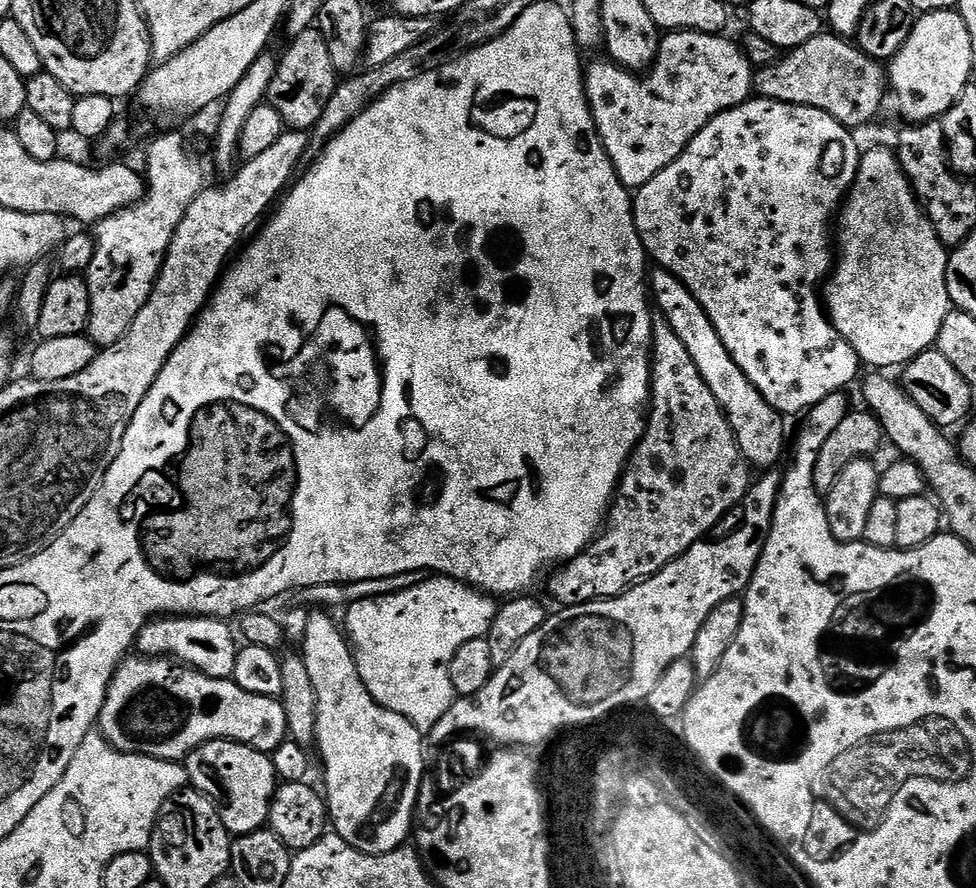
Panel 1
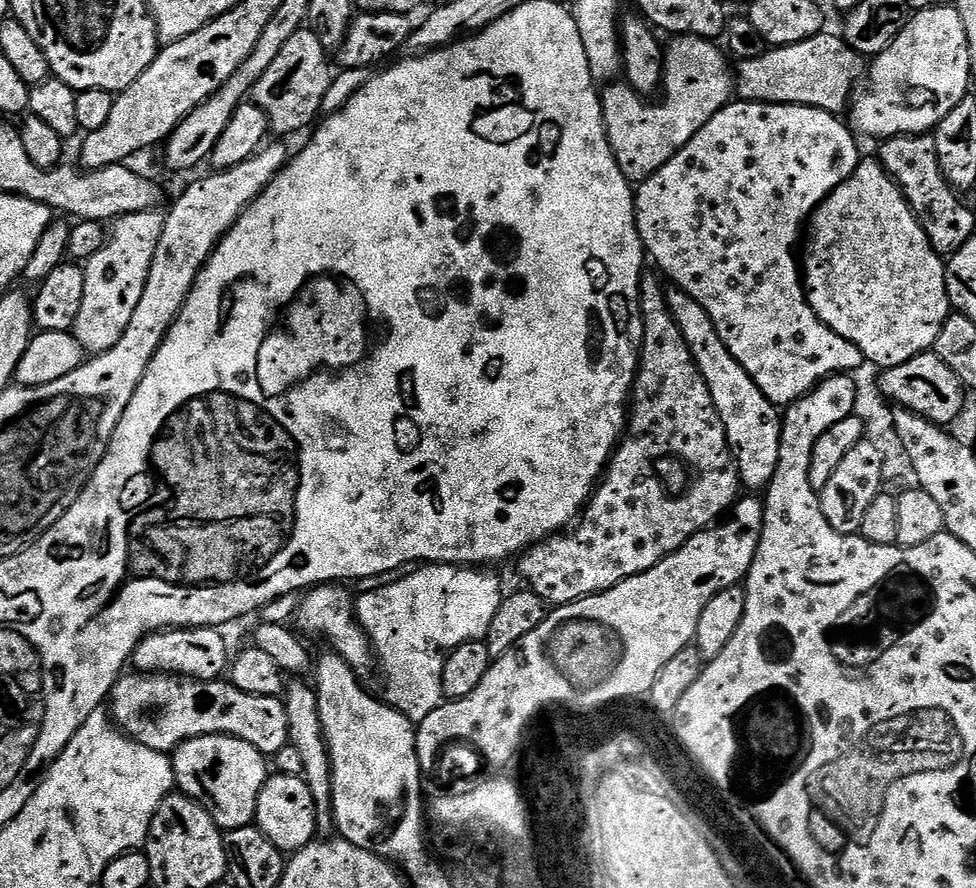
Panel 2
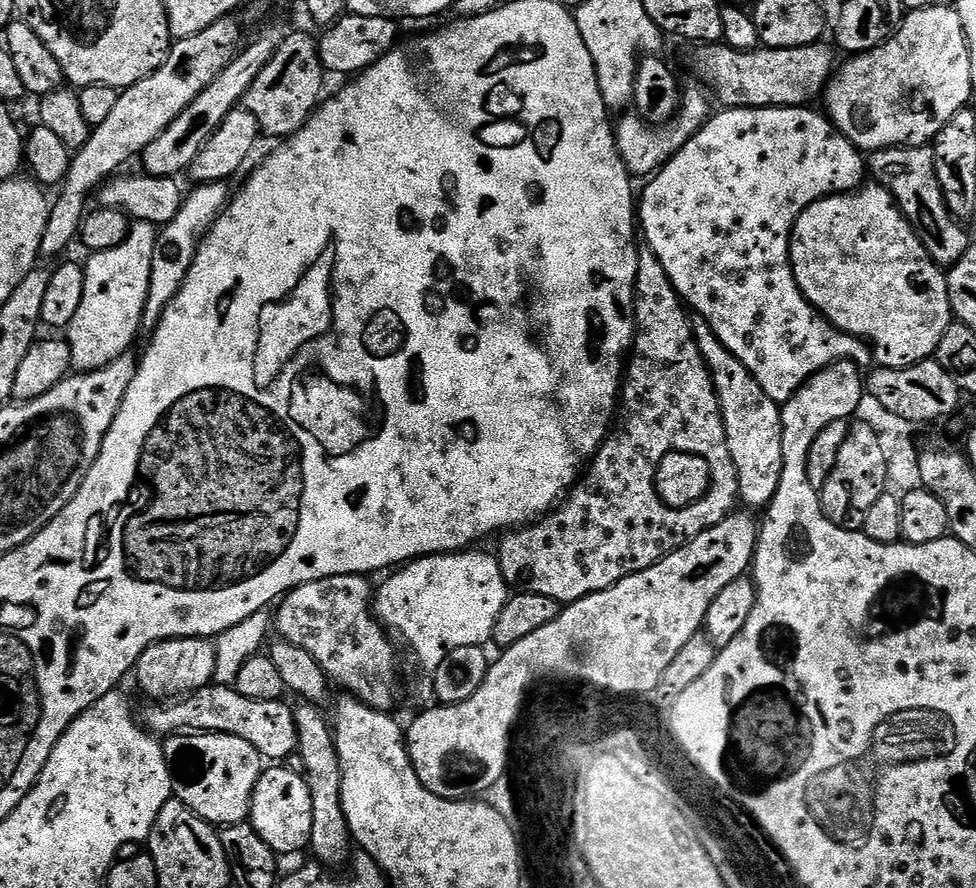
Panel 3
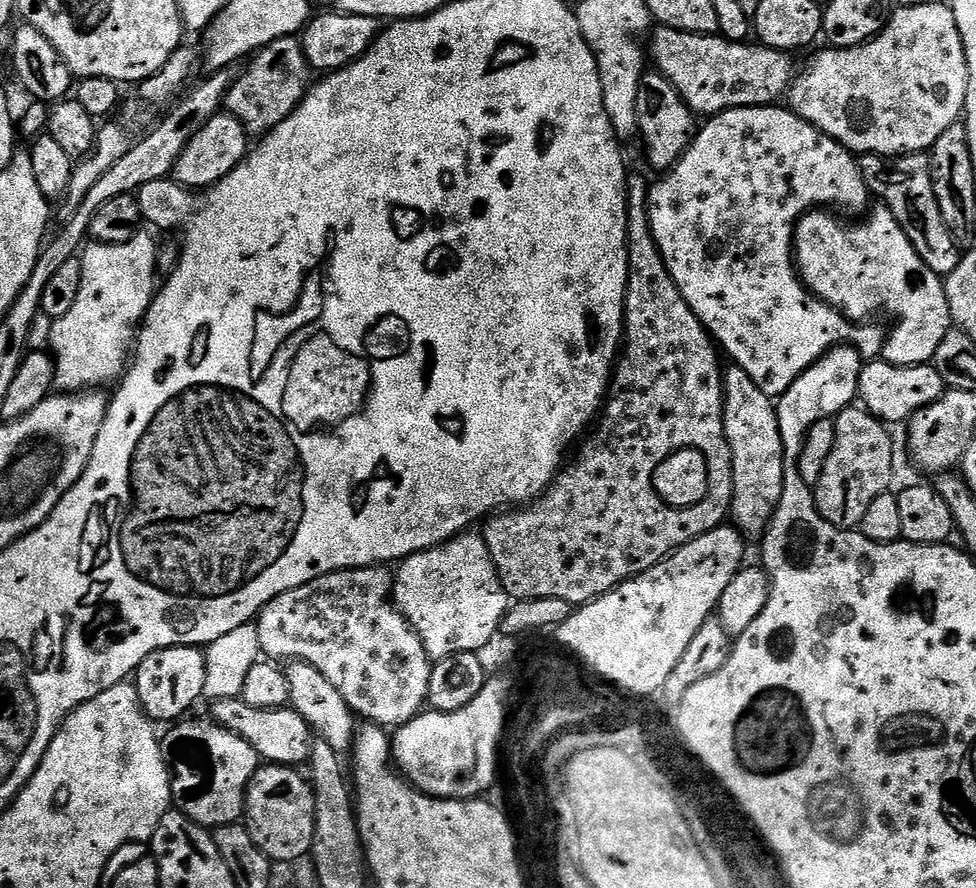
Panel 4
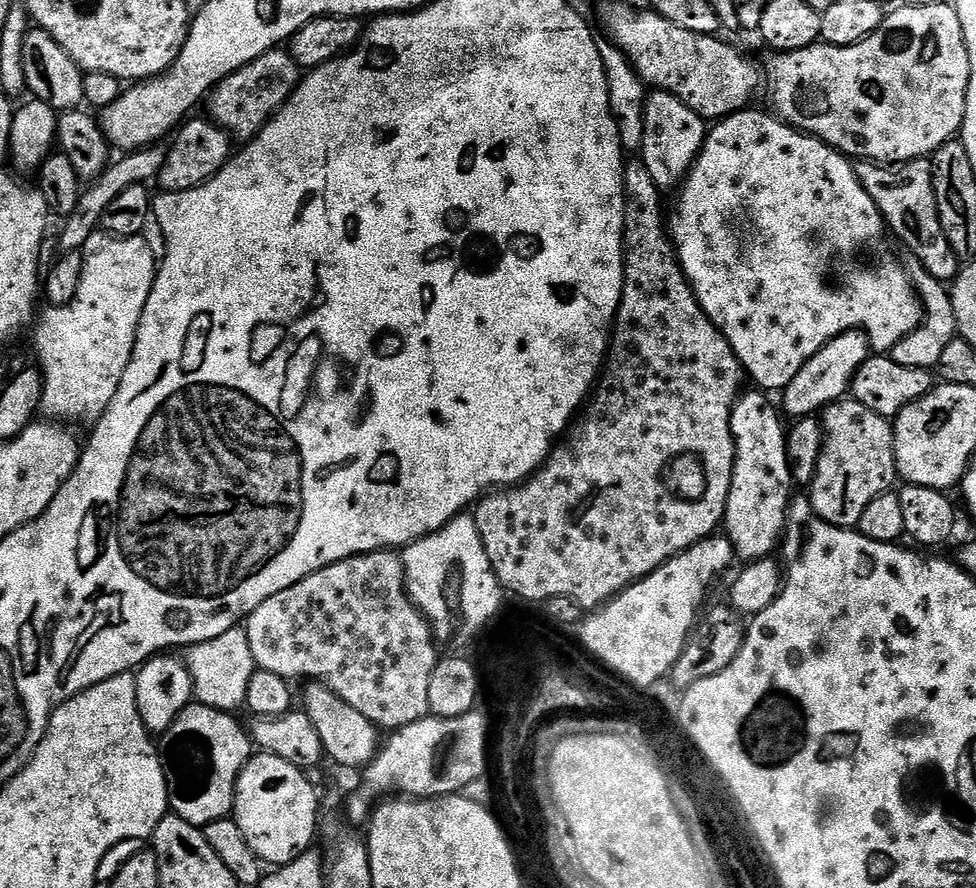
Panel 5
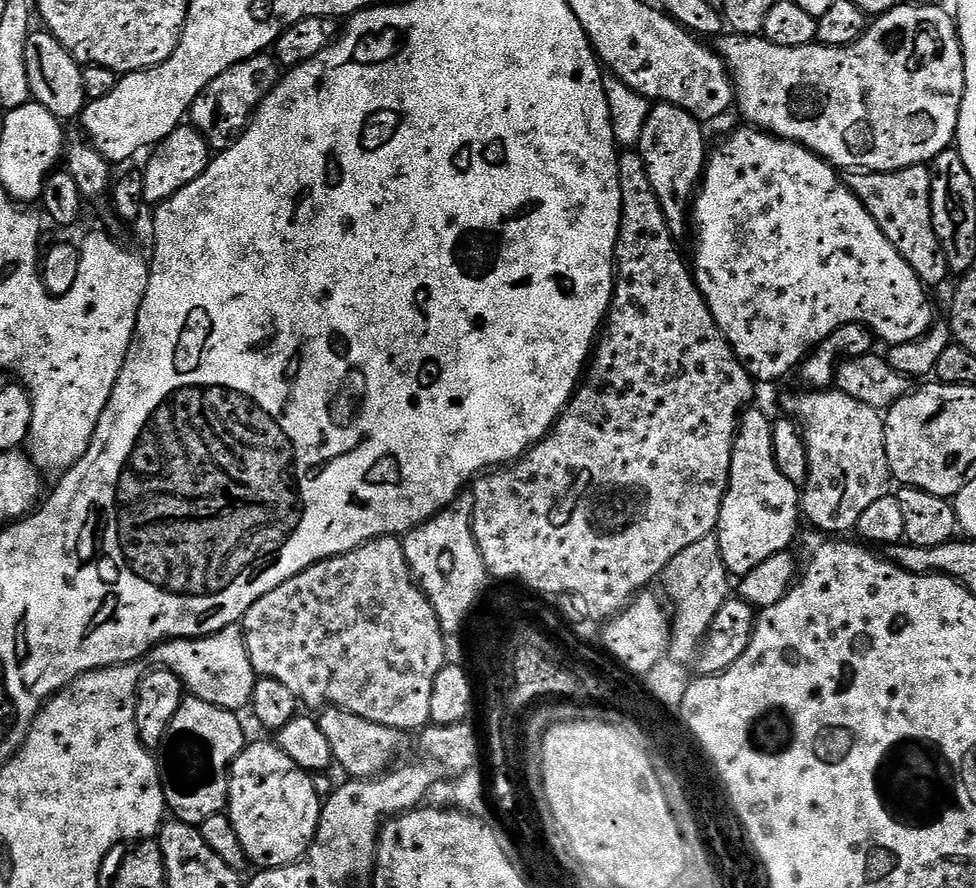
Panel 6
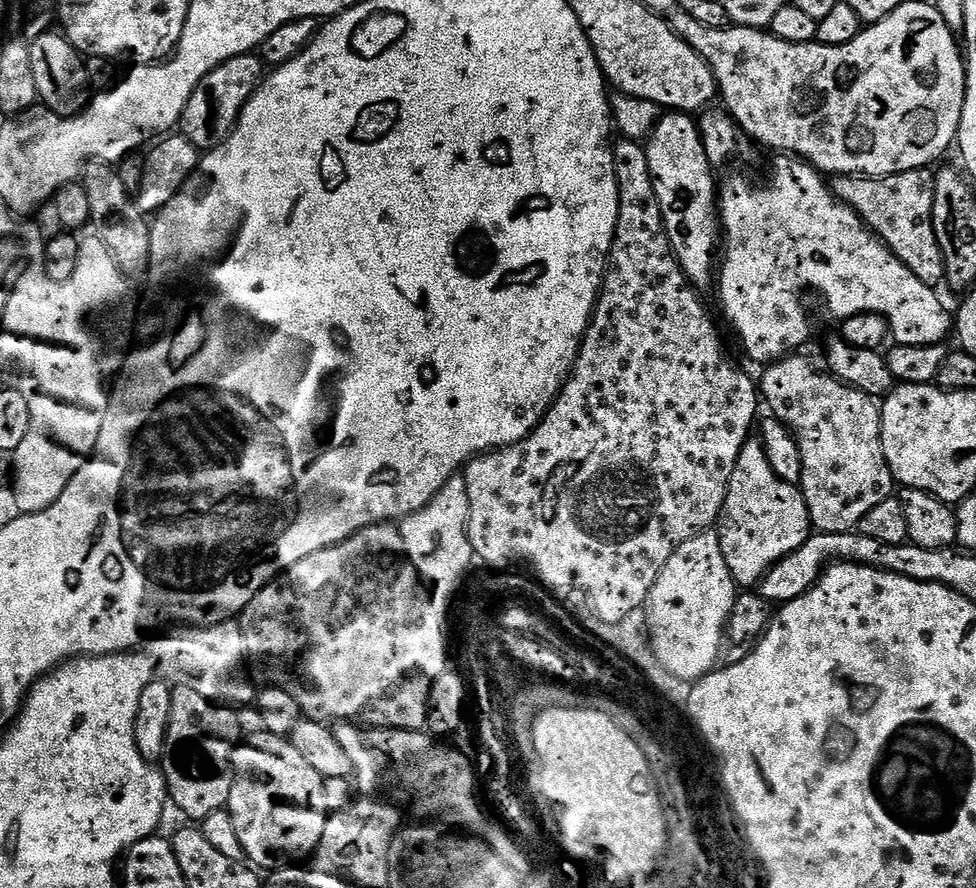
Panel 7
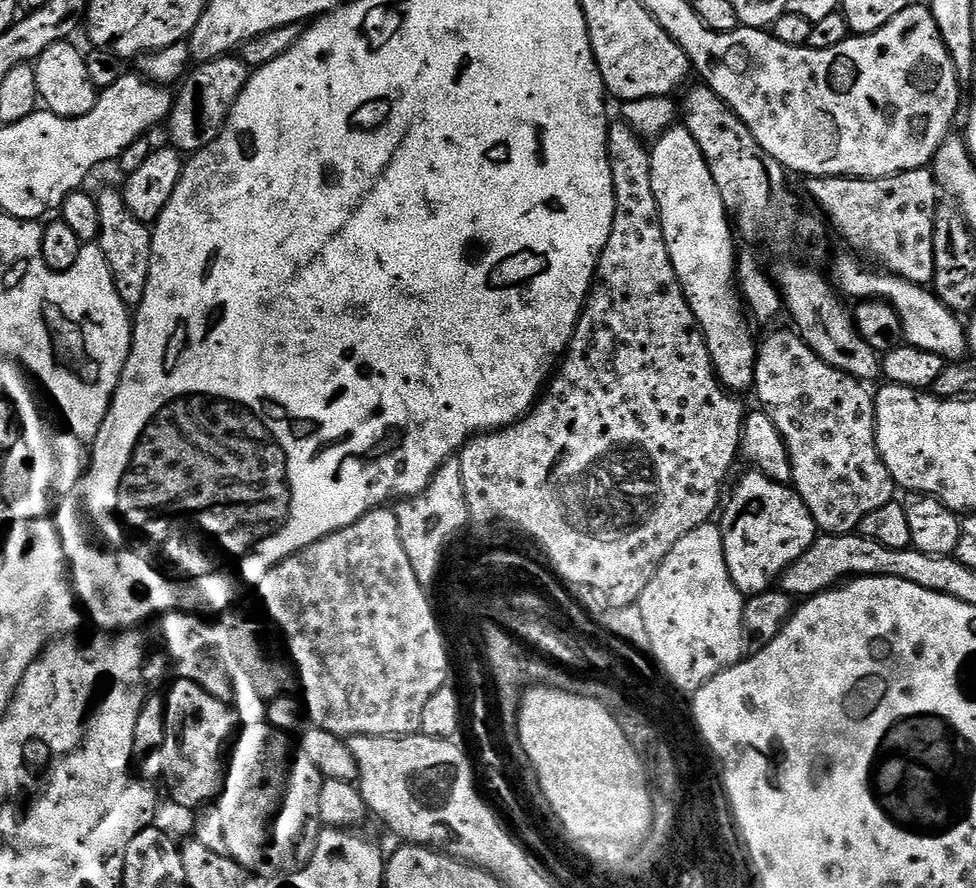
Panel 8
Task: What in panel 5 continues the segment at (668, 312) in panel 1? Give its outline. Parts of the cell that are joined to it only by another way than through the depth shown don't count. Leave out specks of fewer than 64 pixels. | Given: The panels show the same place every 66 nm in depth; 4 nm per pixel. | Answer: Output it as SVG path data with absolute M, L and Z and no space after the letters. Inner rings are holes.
M751 390L751 391L752 392L745 391L743 394L737 396L736 397L736 405L732 407L732 417L730 418L730 430L732 431L732 437L734 438L734 442L736 443L736 461L734 462L734 474L732 475L732 481L730 482L730 494L728 495L728 501L726 502L726 510L724 511L724 519L722 521L723 531L726 533L729 542L732 543L733 553L735 553L735 555L737 557L739 557L739 559L741 556L741 558L742 558L741 561L744 561L744 562L751 562L753 560L762 560L762 559L771 557L773 555L772 551L774 551L775 548L777 551L778 545L781 543L782 537L784 534L784 524L788 520L788 506L789 506L789 504L792 503L792 501L794 499L794 493L792 493L792 488L794 489L794 481L792 479L792 469L790 467L790 461L788 459L788 437L786 435L786 424L783 424L783 422L780 421L781 413L778 411L778 408L777 408L778 413L776 413L775 406L772 405L770 401L768 401L771 399L769 399L769 397L767 395L765 395L765 393L763 391L760 391L760 390Z

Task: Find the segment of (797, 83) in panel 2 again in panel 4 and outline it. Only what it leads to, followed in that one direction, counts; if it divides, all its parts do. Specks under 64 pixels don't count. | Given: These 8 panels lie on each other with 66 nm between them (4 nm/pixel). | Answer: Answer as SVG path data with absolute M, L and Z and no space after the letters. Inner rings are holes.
M661 27L651 33L651 40L650 60L656 63L655 71L672 83L693 113L704 118L731 108L769 107L787 93L794 78L791 55L760 44L739 44L719 34L699 36Z

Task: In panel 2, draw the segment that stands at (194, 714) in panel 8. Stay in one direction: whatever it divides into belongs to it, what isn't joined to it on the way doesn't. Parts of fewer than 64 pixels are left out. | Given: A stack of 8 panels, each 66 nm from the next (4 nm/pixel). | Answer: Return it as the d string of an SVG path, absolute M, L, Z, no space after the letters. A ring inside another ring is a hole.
M199 736L179 744L175 752L171 753L170 759L176 775L176 788L192 800L199 800L207 806L221 830L246 828L255 821L260 791L264 789L270 769L264 753L250 746L250 742L242 742L233 736Z

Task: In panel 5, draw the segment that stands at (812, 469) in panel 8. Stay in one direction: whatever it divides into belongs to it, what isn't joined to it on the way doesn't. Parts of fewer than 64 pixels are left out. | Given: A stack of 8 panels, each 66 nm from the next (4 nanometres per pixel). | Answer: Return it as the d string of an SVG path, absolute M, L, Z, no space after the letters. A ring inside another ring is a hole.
M851 398L823 409L822 423L824 445L810 485L812 508L827 524L852 530L859 525L866 506L884 492L893 491L892 483L897 483L892 424L889 417L874 414Z

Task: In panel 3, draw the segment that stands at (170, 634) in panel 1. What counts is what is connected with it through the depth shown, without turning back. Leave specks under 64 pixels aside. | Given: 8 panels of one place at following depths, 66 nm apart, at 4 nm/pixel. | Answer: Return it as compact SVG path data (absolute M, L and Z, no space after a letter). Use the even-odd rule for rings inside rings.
M184 636L180 640L163 640L152 644L141 654L134 677L152 702L183 698L199 688L209 687L216 679L216 645L203 636Z

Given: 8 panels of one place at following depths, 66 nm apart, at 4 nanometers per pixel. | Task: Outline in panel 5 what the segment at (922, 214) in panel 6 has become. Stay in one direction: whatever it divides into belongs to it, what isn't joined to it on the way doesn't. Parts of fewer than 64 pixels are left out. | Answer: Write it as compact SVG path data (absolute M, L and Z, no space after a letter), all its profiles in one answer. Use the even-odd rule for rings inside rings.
M931 159L908 160L905 164L860 162L855 165L858 182L874 198L874 206L882 214L887 231L892 232L920 259L923 271L935 280L951 282L958 271L958 259L939 221L938 202L931 174Z

